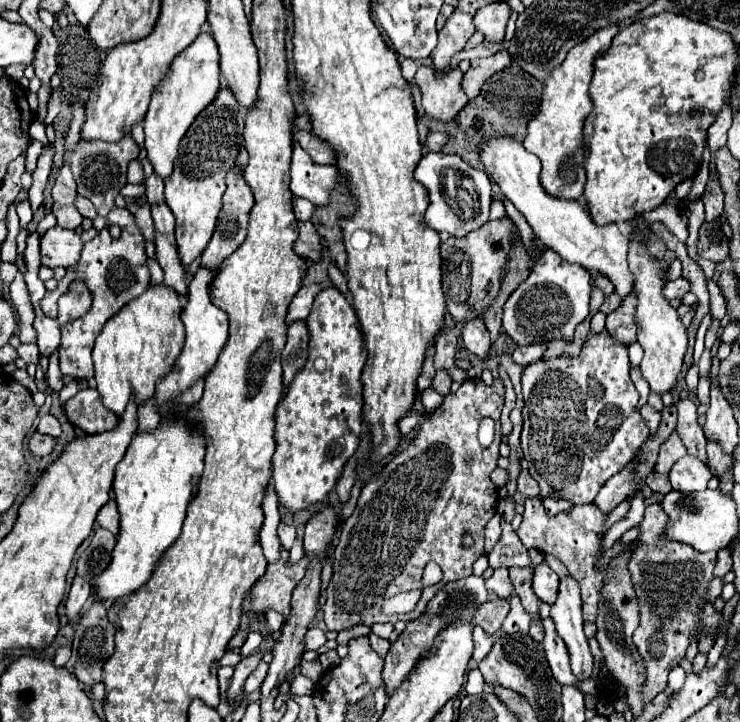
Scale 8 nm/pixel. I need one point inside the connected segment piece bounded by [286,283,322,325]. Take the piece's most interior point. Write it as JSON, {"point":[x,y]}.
{"point":[301,304]}

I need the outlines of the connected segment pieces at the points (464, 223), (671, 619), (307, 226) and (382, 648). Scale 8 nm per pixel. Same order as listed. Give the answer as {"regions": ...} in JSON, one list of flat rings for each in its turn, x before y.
{"regions":[[[426,153,414,173,430,193,430,207,424,215,424,221,430,229,442,233,446,231,452,237,466,237,470,231,482,227,490,215,490,181,484,171,472,169,458,155,446,153]],[[658,503,646,507,640,527,640,543,632,543,632,557,628,563,636,597,640,601,640,625,634,631,634,645,646,665,646,681,642,683,642,701,650,703,666,689,670,669,674,669,686,653,692,627,718,627,720,613,704,601,706,587,712,579,716,553,698,553,684,543,662,541,666,527,666,513]],[[298,221,298,239,294,243,294,253,300,255,302,259,318,261,324,247,320,243,320,235,316,233,314,225,310,221]],[[370,633,370,635,368,635,368,639,370,639,372,649,374,649,378,655,386,657,386,653,388,653,388,649,390,649,390,641,386,641,386,639,382,639,382,637,374,635,374,633]]]}

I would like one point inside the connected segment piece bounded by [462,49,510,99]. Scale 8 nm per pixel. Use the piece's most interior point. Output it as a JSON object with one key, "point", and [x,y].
{"point":[480,69]}

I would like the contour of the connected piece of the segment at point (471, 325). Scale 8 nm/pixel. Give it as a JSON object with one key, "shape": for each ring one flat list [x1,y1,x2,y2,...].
{"shape":[[480,319,466,321,466,327,462,331,462,341,470,353,474,353,478,359,484,359,490,351,490,335,486,327,482,327]]}

